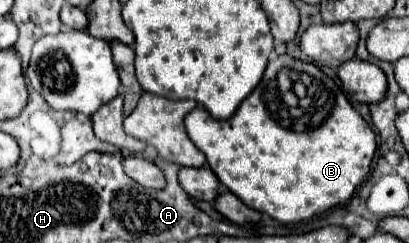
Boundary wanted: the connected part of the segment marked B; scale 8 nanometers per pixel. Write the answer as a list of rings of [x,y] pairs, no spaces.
[[[279,55],[275,61],[269,61],[265,73],[263,73],[263,79],[259,81],[259,85],[255,87],[255,91],[239,105],[239,109],[235,111],[233,117],[225,119],[225,121],[219,121],[219,119],[213,119],[203,107],[195,107],[187,117],[185,117],[185,127],[187,127],[187,133],[189,133],[189,139],[195,143],[197,149],[201,149],[207,157],[207,163],[211,165],[213,173],[219,177],[219,181],[231,191],[235,193],[247,207],[251,209],[257,209],[261,213],[267,213],[271,215],[273,219],[281,221],[281,223],[299,223],[299,221],[307,221],[315,215],[321,215],[325,213],[327,209],[335,207],[335,205],[341,205],[341,203],[347,203],[357,185],[361,185],[365,181],[365,177],[369,175],[369,169],[371,169],[371,161],[373,161],[373,155],[375,155],[375,149],[377,149],[377,135],[373,133],[373,129],[367,125],[367,121],[357,113],[357,109],[347,101],[345,93],[341,91],[341,87],[335,85],[333,79],[329,79],[323,71],[319,71],[317,65],[309,63],[309,61],[299,61],[291,55]]]

